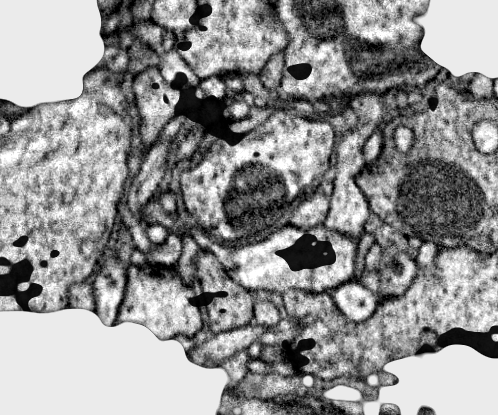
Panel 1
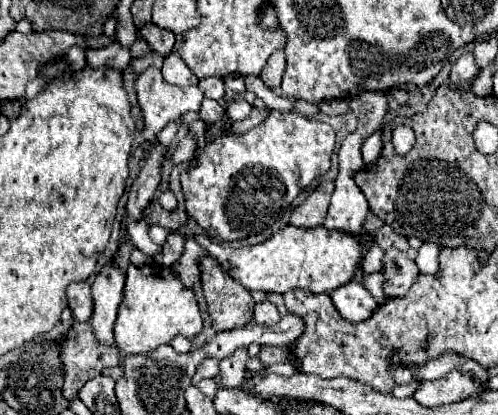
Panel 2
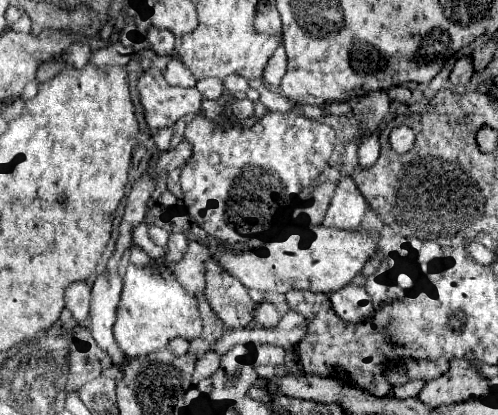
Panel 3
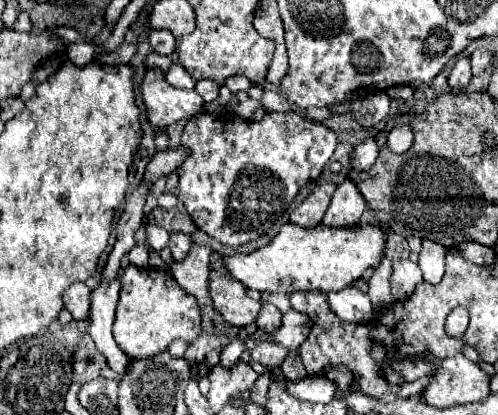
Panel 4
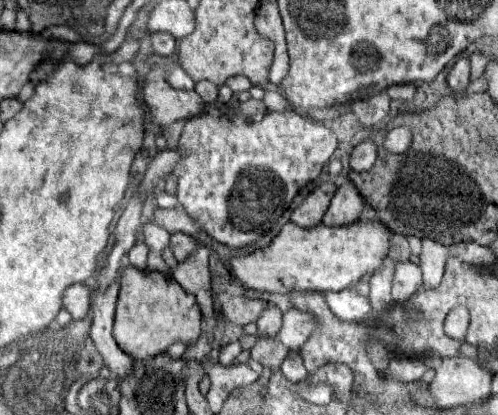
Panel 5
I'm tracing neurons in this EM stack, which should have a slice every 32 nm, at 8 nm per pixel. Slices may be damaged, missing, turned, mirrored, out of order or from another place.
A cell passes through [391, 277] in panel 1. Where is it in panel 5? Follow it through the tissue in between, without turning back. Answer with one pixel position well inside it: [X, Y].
[408, 279]

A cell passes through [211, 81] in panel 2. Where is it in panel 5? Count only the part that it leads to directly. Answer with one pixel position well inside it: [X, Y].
[209, 92]

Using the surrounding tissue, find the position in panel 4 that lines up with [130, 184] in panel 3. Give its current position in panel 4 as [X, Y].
[130, 184]

